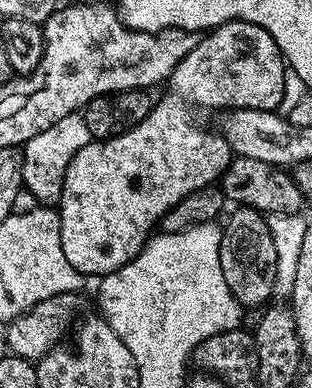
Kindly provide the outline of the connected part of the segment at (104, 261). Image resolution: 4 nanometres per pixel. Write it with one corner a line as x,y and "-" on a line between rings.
227,22
217,26
215,30
207,31
197,41
195,48
178,63
166,83
168,94
158,98
158,101
152,107
150,116
146,116
146,120
142,120
142,124
130,128
130,132
126,132
122,136
88,142
86,148
82,148
82,152
78,152
78,156
74,156
74,160
70,160
70,168
66,168
66,180
62,184
62,196
58,203
62,252
66,252
66,260
70,260
70,264
74,264
77,272
85,276
91,276
91,274
103,276
122,269
126,263
131,261
147,245
150,235
157,229
158,223
179,201
182,201
184,197
190,196
194,192
198,192
203,186
219,183
220,179
224,177
226,168
232,163
234,157
230,144
224,139
223,134
219,132
211,134
210,131
203,130
200,126
195,126
192,123
192,114
188,111
188,106
205,106
208,110
220,110
219,112
227,111
229,108
279,111
282,104
282,96
284,95
285,69
286,63
284,57
280,55
278,44
274,44
274,36
270,36
270,32
266,32
266,28
262,28
258,24
250,24
249,22

